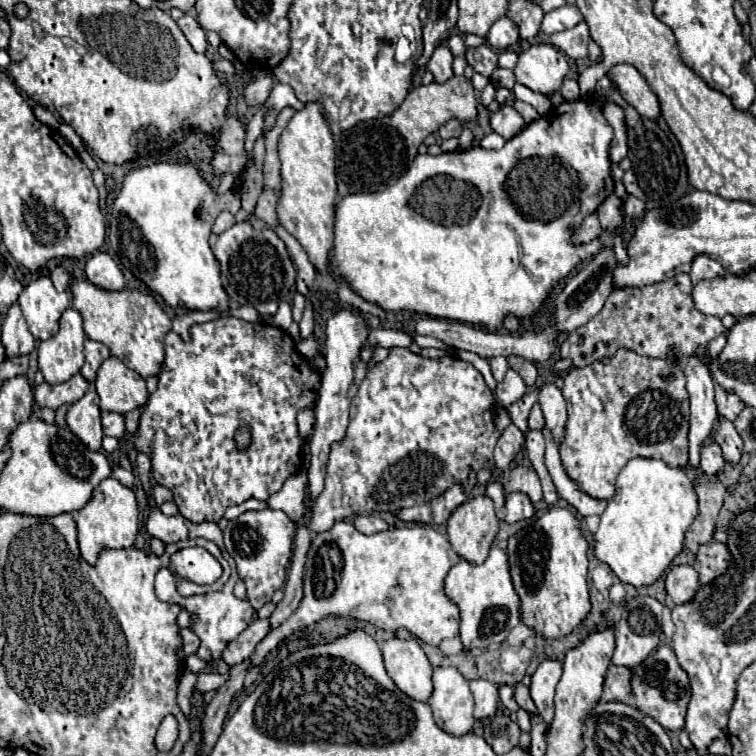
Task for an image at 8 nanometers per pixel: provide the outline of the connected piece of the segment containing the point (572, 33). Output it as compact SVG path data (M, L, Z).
M579 22L577 26L557 32L551 38L551 44L557 46L561 52L565 52L569 58L585 58L587 56L587 44L589 44L589 28L585 22Z

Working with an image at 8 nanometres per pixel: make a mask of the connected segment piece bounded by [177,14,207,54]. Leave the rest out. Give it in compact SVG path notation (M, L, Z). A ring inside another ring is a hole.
M185 14L183 18L177 20L177 24L183 30L183 34L189 40L189 44L193 46L193 50L203 54L207 50L207 38L205 38L205 30L199 26L199 22L193 16Z

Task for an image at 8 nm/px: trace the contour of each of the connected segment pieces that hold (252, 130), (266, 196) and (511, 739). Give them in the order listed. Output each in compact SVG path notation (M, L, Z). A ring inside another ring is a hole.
M261 107L248 123L244 147L249 156L252 155L255 141L257 140L258 136L262 134L264 118L265 110L263 110L263 108Z
M265 188L257 200L257 206L255 206L255 216L263 222L267 222L269 226L275 226L279 224L277 222L277 214L275 214L275 204L277 204L277 196L273 190Z
M499 710L493 718L485 718L483 730L485 730L483 738L493 746L497 754L505 754L507 750L511 750L511 746L519 744L521 730L517 722L503 710Z

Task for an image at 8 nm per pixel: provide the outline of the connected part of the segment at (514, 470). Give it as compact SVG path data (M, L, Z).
M523 464L511 466L509 470L499 472L497 482L503 486L505 492L523 492L531 498L533 504L541 502L541 482L533 468L527 468Z

